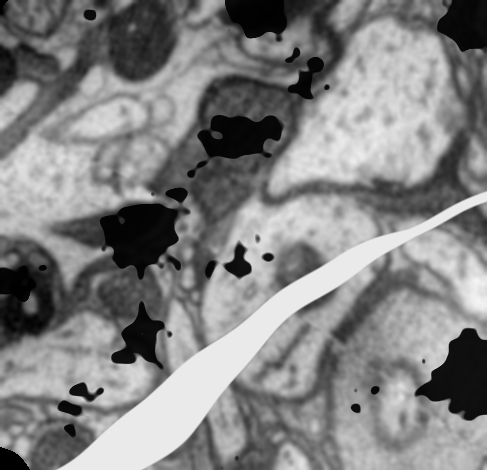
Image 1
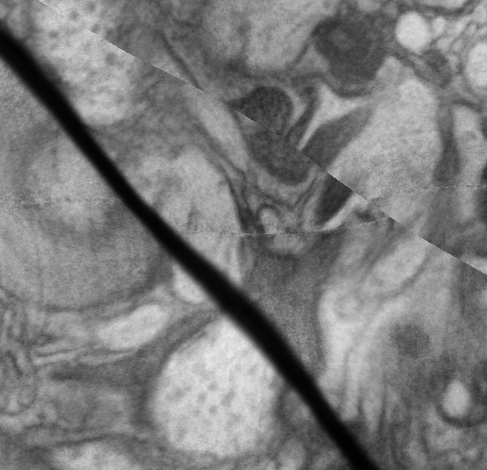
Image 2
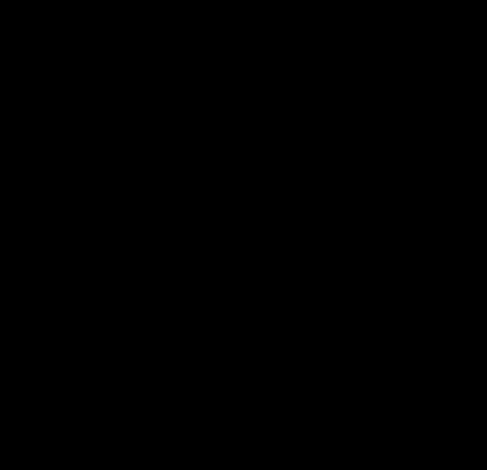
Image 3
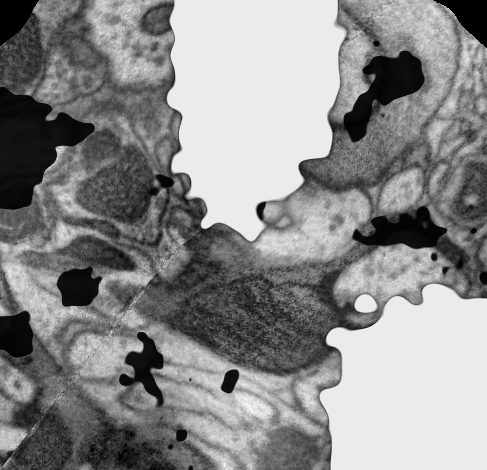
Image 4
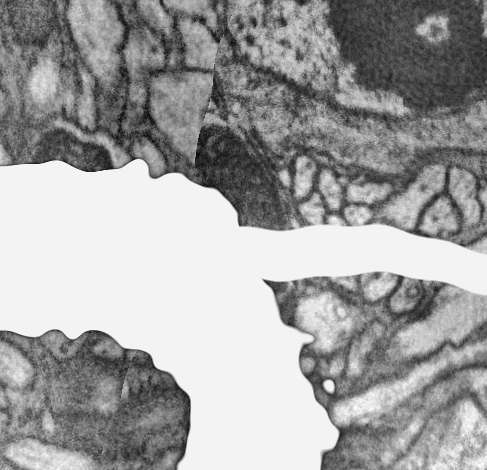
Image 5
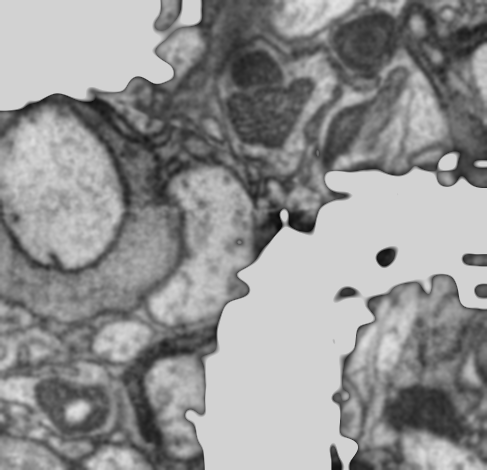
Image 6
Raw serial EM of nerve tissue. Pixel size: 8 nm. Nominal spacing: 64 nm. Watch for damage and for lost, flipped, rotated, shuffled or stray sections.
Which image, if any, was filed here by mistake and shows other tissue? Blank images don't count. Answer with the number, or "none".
5

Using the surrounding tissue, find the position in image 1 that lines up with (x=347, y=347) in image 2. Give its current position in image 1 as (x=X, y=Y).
(x=179, y=76)

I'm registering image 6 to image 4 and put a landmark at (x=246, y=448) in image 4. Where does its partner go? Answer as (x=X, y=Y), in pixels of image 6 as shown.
(x=427, y=385)

